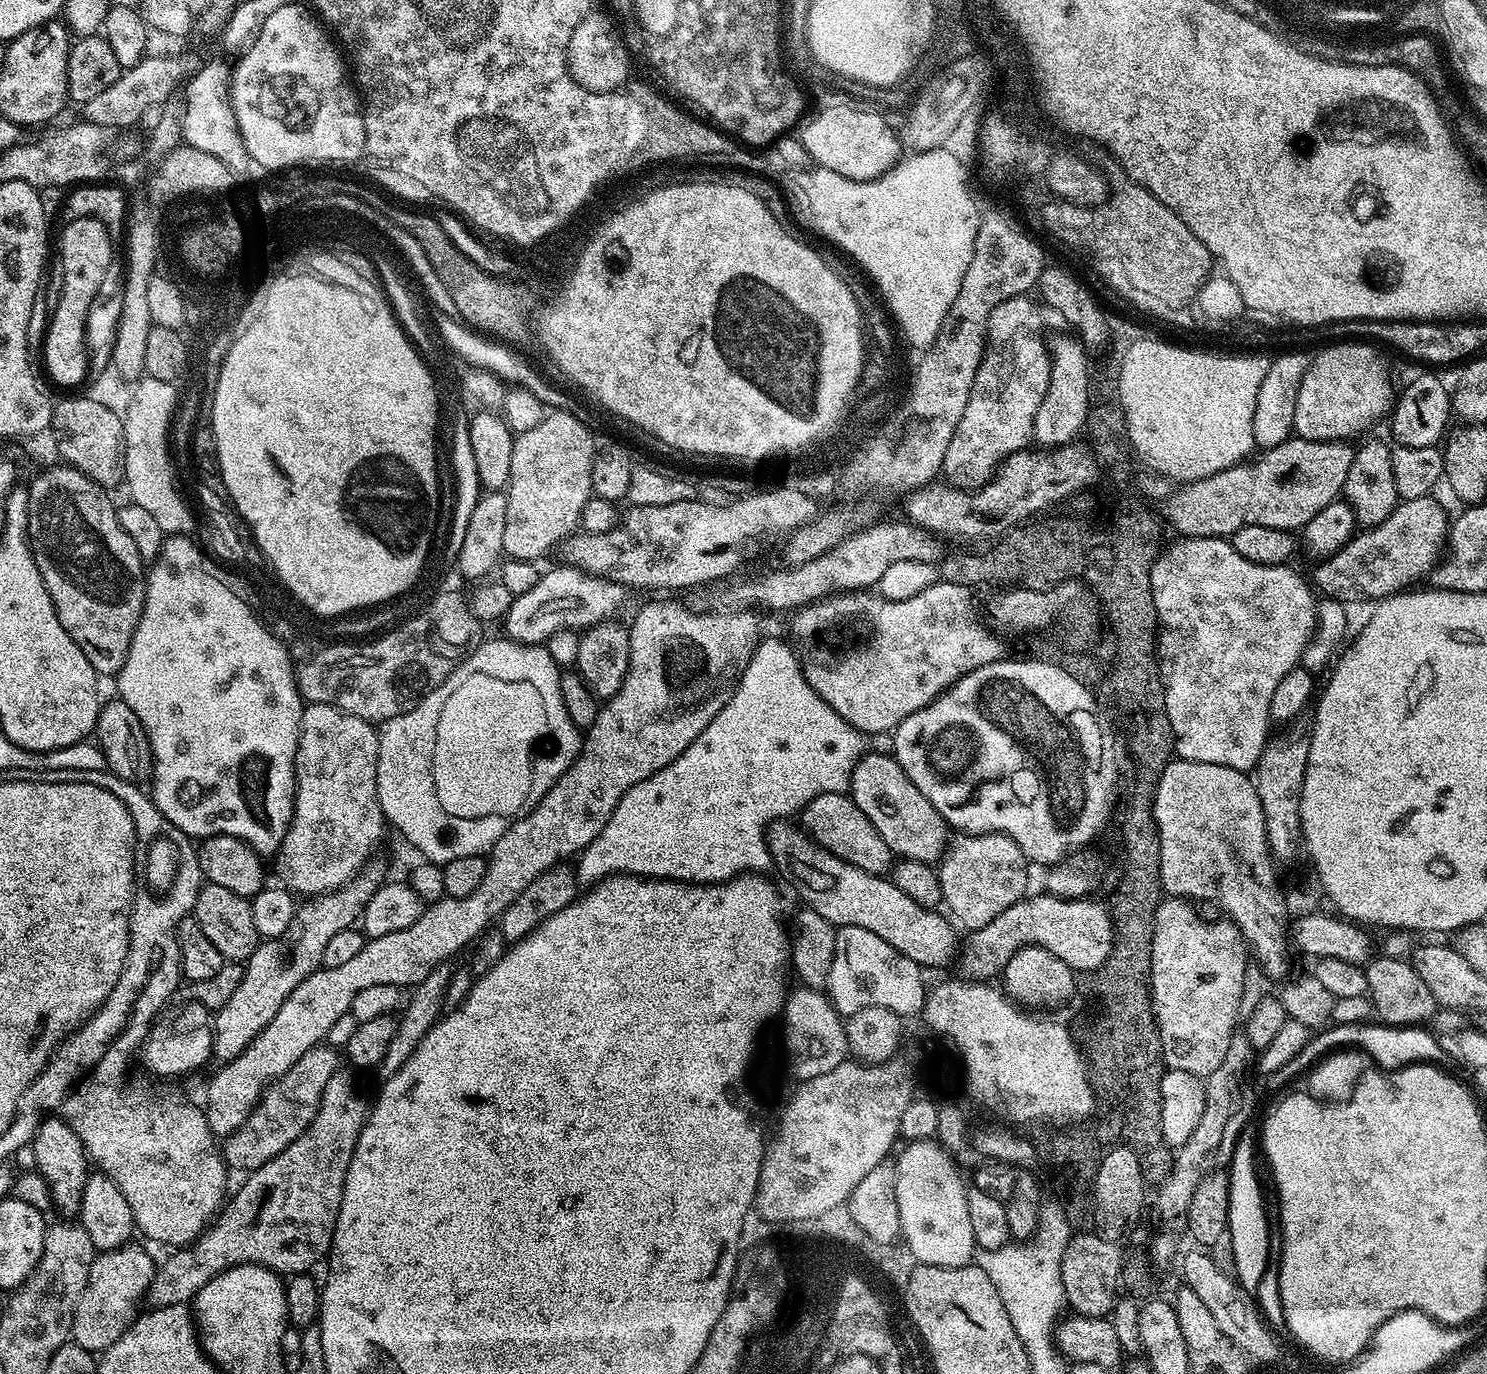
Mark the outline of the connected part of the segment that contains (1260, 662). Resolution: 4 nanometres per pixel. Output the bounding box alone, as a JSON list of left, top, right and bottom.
[1150,536,1317,773]

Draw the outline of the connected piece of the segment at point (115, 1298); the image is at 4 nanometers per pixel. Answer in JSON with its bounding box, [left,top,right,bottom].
[71,1242,157,1354]

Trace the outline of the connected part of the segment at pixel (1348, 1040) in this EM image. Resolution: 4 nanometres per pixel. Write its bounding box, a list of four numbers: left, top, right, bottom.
[1265,1022,1445,1090]

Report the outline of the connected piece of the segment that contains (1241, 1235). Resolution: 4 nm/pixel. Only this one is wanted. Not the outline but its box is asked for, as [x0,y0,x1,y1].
[1227,1126,1270,1293]

